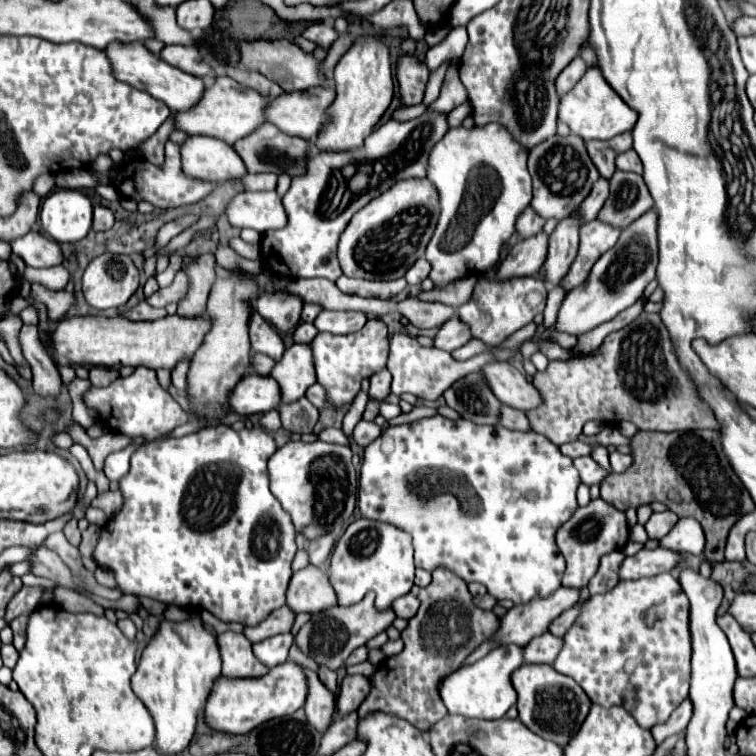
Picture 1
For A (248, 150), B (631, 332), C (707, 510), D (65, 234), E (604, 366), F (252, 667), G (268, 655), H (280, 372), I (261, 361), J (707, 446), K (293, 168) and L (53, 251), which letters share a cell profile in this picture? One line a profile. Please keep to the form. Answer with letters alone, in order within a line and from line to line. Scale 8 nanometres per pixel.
A K
B E
C J
D
F
G
H
I
L

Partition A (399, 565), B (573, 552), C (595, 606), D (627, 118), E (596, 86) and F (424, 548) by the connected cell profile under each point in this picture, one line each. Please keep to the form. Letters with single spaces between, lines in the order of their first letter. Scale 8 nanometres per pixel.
A
B
C
D E
F

